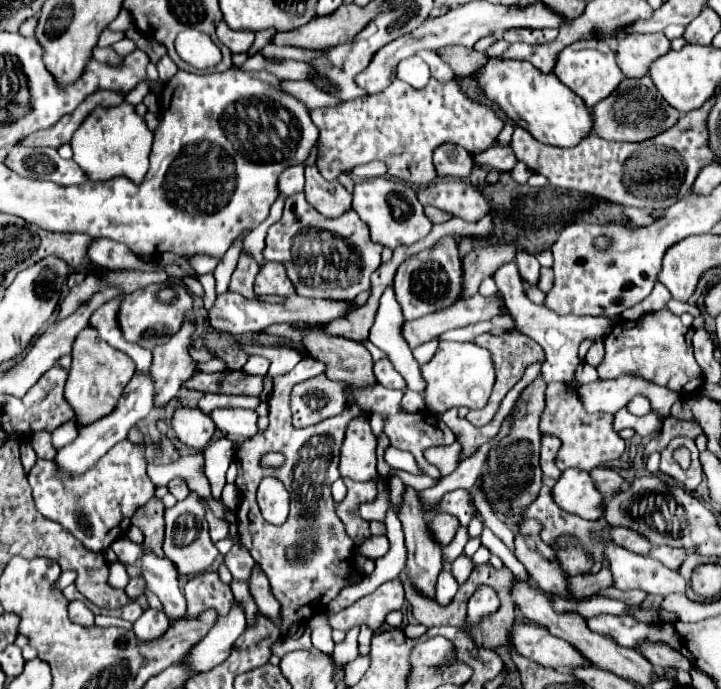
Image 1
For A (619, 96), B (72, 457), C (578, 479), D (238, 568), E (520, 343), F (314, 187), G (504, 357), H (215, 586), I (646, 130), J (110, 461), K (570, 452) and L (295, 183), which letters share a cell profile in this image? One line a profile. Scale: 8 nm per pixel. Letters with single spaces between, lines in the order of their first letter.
A I
B
C
D
E G
F
H
J
K
L

